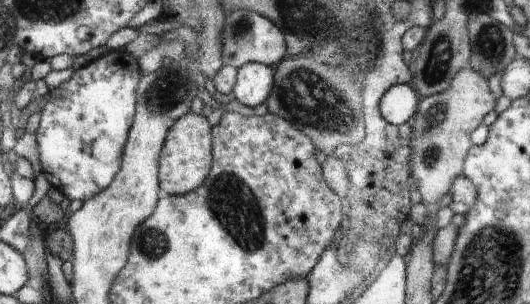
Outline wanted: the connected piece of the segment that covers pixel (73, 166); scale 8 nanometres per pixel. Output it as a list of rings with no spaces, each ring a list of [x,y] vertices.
[[[114,49],[110,50],[104,56],[100,56],[96,60],[86,64],[86,66],[82,66],[82,68],[78,68],[75,70],[71,76],[71,78],[62,84],[58,88],[54,88],[50,91],[51,98],[50,100],[42,106],[41,112],[41,124],[37,131],[38,140],[40,142],[40,152],[41,152],[41,160],[42,166],[44,166],[45,172],[44,176],[46,176],[46,180],[54,187],[58,192],[61,192],[68,199],[72,200],[90,200],[92,197],[95,197],[96,194],[102,192],[104,189],[107,189],[108,186],[111,185],[112,180],[121,167],[122,162],[122,153],[127,141],[127,138],[130,136],[131,126],[134,124],[134,90],[136,90],[136,84],[138,84],[138,78],[140,78],[140,74],[138,74],[138,62],[136,62],[136,58],[134,58],[130,53],[122,50],[122,49]]]

